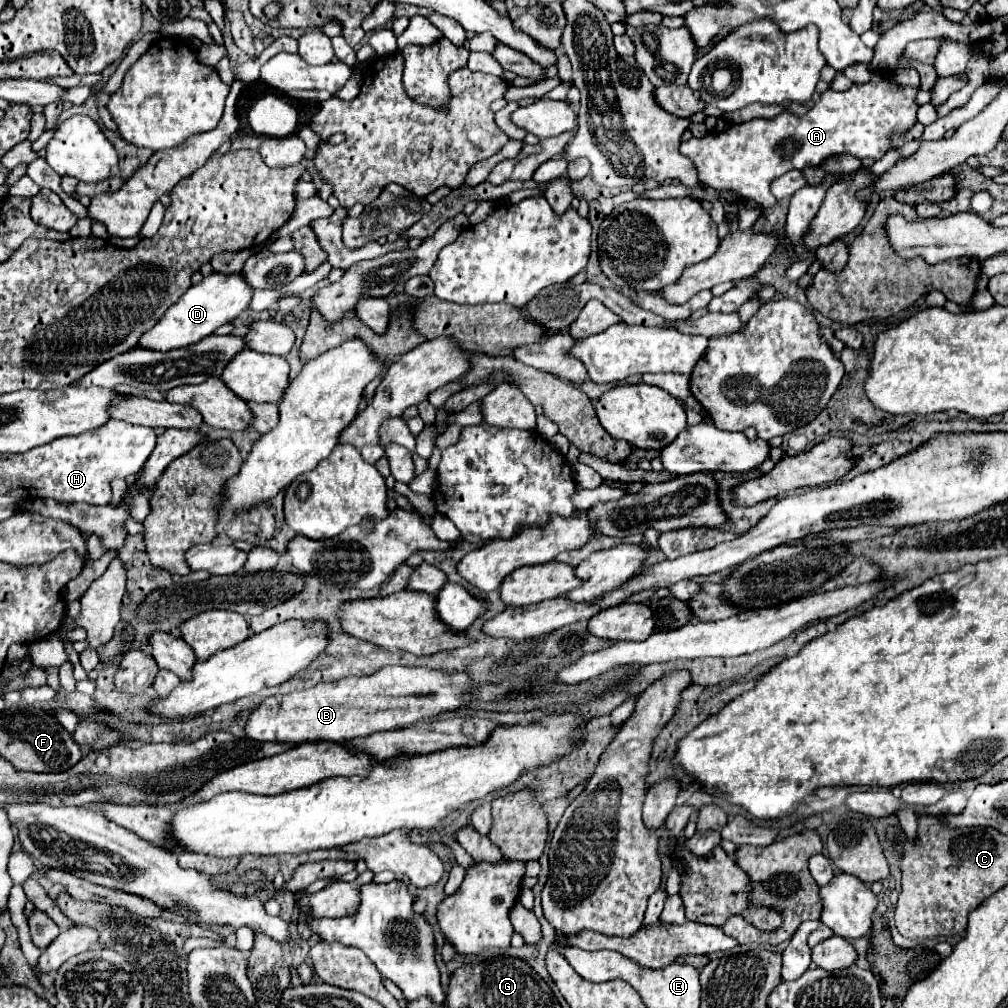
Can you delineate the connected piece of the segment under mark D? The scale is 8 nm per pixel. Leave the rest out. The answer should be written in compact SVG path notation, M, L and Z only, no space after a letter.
M213 271L211 275L203 277L199 285L193 285L173 307L167 309L167 313L161 317L161 323L157 323L139 339L139 347L169 351L193 345L203 337L211 335L217 327L233 321L239 313L243 313L249 307L251 297L253 289L245 283L245 279L241 279L241 271L231 275Z

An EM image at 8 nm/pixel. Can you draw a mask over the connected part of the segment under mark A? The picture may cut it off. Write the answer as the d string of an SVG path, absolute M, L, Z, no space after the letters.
M875 73L865 85L851 85L843 93L825 91L809 113L793 115L779 113L773 119L751 119L739 125L729 125L721 133L691 137L681 143L681 155L695 163L699 183L715 191L729 191L739 199L753 199L763 209L775 207L777 199L769 191L773 179L779 179L791 169L817 167L825 159L841 153L851 153L859 159L881 159L891 149L889 135L905 131L917 123L915 87L899 87L887 75Z

